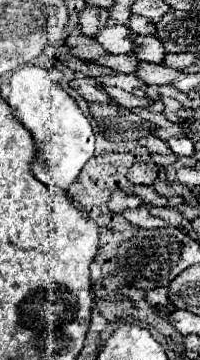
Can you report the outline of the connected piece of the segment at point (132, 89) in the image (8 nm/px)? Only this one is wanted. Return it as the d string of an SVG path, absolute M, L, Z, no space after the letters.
M119 73L119 75L103 75L103 77L99 77L99 83L105 85L105 87L107 85L121 87L121 89L125 89L125 91L137 95L137 97L145 97L147 95L147 85L137 75L123 75L123 73Z

